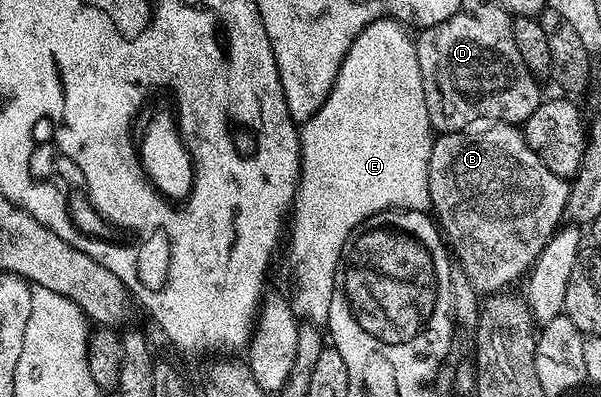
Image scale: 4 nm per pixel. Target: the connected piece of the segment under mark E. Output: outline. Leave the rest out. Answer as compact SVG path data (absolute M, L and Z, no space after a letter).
M391 18L365 25L352 39L326 102L299 129L300 185L290 213L294 278L290 303L297 319L313 327L322 328L328 323L336 267L353 230L375 212L428 212L432 207L428 163L434 129L426 110L416 41L411 35L408 37L408 32L404 24Z

